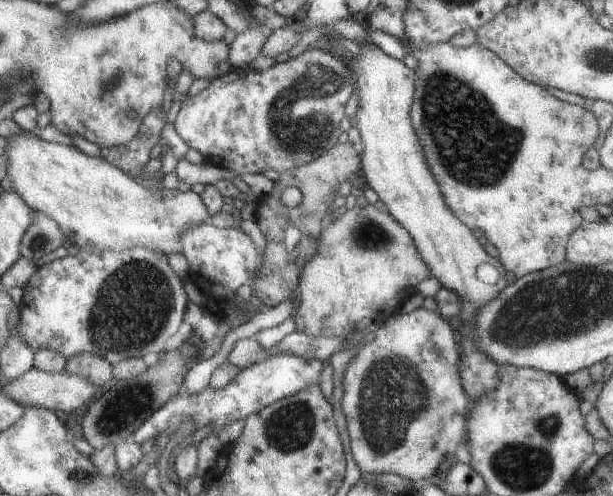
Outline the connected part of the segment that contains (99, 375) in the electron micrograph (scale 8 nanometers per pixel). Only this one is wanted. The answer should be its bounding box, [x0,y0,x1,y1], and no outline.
[66,353,112,387]

